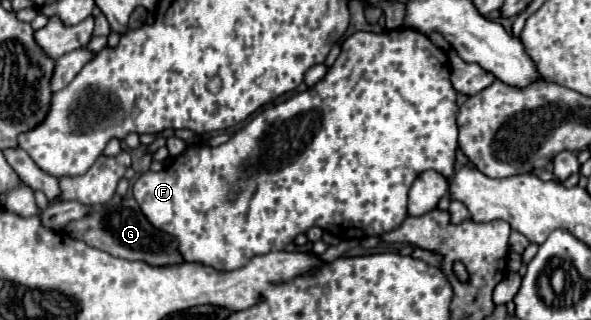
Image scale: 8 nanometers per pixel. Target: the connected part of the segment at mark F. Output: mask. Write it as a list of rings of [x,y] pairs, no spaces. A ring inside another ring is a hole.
[[[398,28],[384,34],[356,32],[342,42],[342,52],[336,58],[334,66],[328,70],[326,78],[318,82],[314,88],[308,88],[300,94],[294,94],[282,104],[262,110],[244,128],[234,132],[234,136],[228,142],[220,146],[190,144],[164,170],[144,172],[134,184],[134,198],[152,226],[158,226],[158,230],[166,230],[168,234],[174,234],[178,238],[180,250],[188,262],[200,262],[216,270],[238,270],[246,266],[258,254],[284,250],[286,244],[294,242],[298,234],[304,234],[312,226],[320,226],[322,230],[328,230],[334,236],[346,238],[346,240],[380,236],[384,232],[398,228],[408,216],[406,214],[408,190],[418,174],[422,174],[424,170],[436,170],[442,176],[454,174],[454,156],[458,146],[456,114],[458,114],[456,90],[452,88],[452,82],[450,82],[450,66],[448,66],[448,56],[444,50],[436,48],[424,34],[418,34],[416,30],[410,30],[410,28]]]

